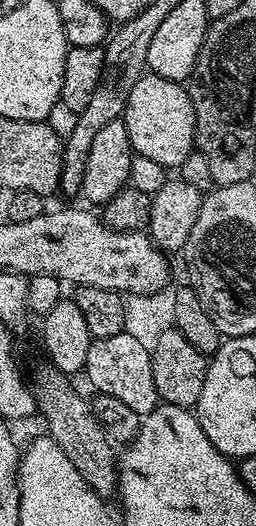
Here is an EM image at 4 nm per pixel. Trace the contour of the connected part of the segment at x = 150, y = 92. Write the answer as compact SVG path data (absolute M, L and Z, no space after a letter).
M150 73L143 74L137 85L133 85L133 93L129 93L122 121L127 126L132 152L149 157L149 161L157 161L157 165L162 167L177 169L185 157L196 150L193 101L183 83L174 83Z

